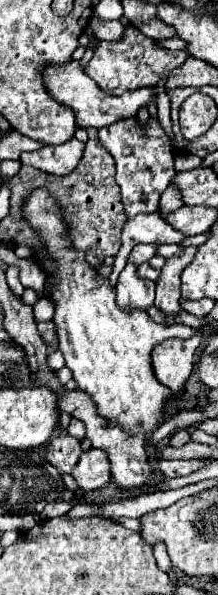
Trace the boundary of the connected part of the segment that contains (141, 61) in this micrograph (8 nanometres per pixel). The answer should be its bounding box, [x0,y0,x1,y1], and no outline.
[85,25,189,95]

